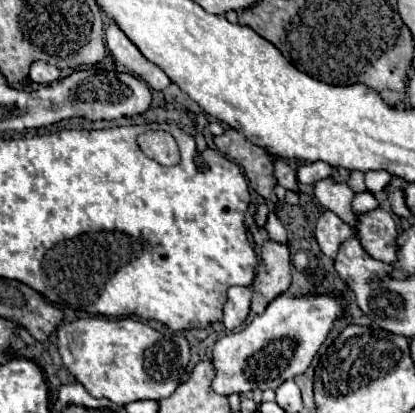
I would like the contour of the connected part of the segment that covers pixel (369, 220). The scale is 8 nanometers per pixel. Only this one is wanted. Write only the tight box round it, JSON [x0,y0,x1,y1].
[358,209,398,263]

